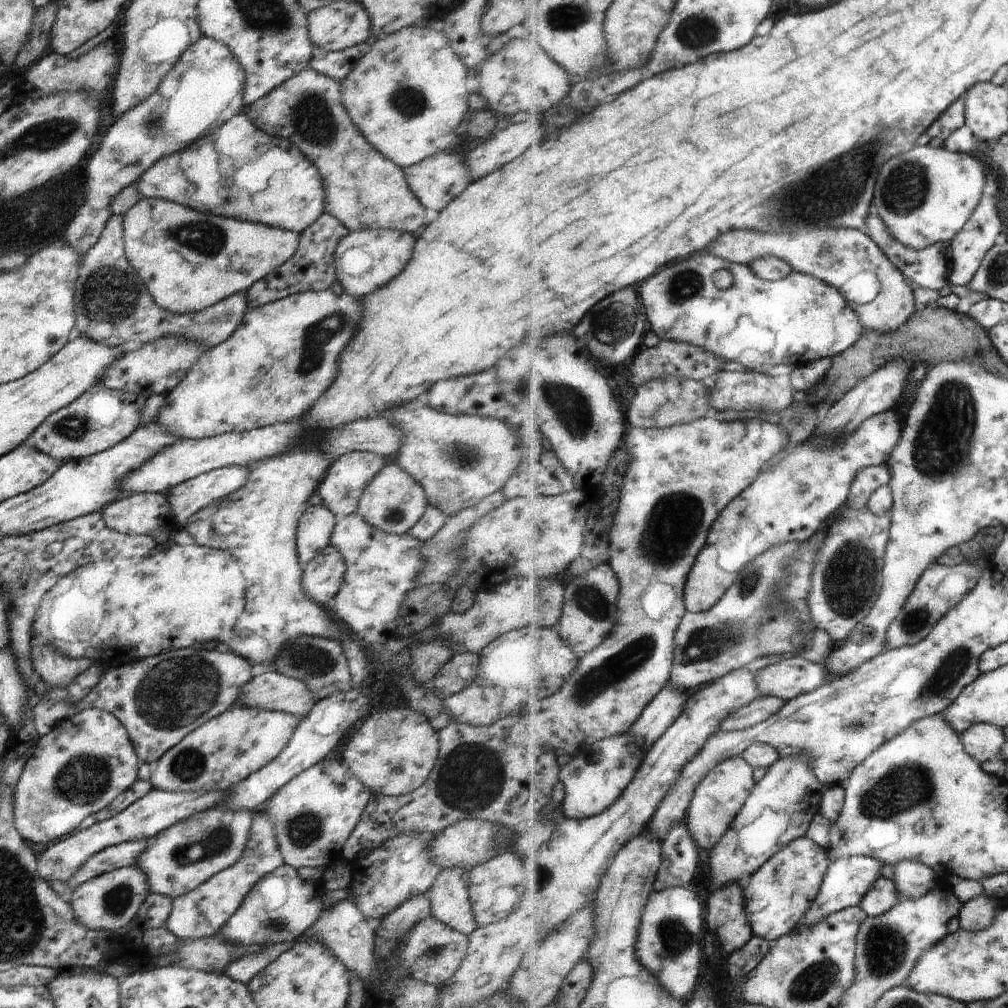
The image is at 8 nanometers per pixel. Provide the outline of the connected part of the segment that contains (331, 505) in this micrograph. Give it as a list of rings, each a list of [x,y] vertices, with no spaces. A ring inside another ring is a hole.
[[[352,451],[340,455],[332,460],[325,472],[325,477],[318,485],[316,494],[324,500],[324,506],[328,507],[337,518],[353,515],[357,512],[360,497],[367,484],[382,470],[384,459],[374,453],[364,451]]]

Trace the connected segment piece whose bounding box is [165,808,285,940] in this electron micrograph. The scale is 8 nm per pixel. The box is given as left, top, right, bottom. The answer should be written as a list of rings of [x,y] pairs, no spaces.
[[[262,808],[252,813],[252,824],[248,845],[242,851],[241,857],[228,868],[204,881],[198,888],[172,901],[171,913],[165,922],[165,927],[179,939],[199,939],[214,936],[219,933],[223,924],[238,910],[244,897],[262,877],[285,864],[275,837],[275,826],[271,818]]]

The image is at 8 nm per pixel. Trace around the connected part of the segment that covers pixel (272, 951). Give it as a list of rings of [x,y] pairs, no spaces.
[[[298,939],[294,940],[294,942],[283,942],[276,943],[273,945],[265,946],[264,948],[255,948],[251,950],[245,957],[237,958],[233,960],[224,971],[226,976],[229,976],[232,980],[240,981],[245,985],[248,984],[249,980],[252,980],[254,976],[258,973],[262,973],[262,969],[266,968],[272,961],[275,961],[280,954],[284,951],[287,951]]]

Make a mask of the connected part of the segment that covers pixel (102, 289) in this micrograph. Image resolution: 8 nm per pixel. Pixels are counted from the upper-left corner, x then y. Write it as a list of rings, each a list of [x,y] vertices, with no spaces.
[[[114,213],[109,216],[96,244],[81,258],[73,301],[75,326],[81,336],[107,347],[141,346],[168,335],[197,340],[208,350],[228,340],[250,310],[247,291],[229,296],[195,313],[179,315],[159,307],[125,257],[123,215]]]

